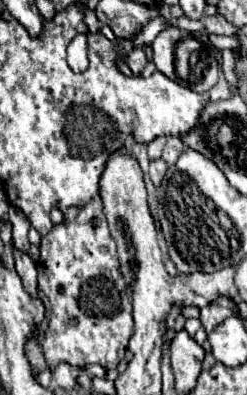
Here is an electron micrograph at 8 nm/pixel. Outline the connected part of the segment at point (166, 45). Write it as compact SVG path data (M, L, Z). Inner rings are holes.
M165 28L157 38L155 42L151 44L153 46L153 62L157 66L159 72L163 72L167 78L171 80L179 80L179 76L175 74L175 68L173 68L173 58L175 58L175 48L177 48L177 42L185 36L183 30L179 28Z

